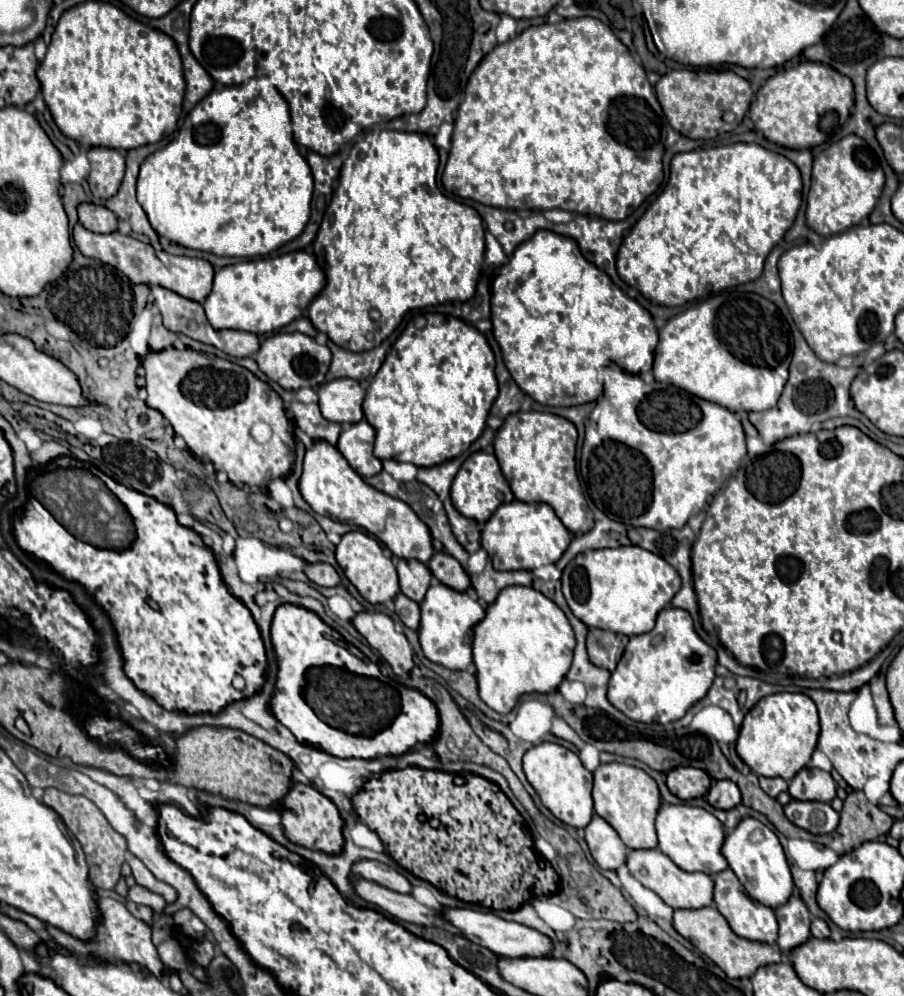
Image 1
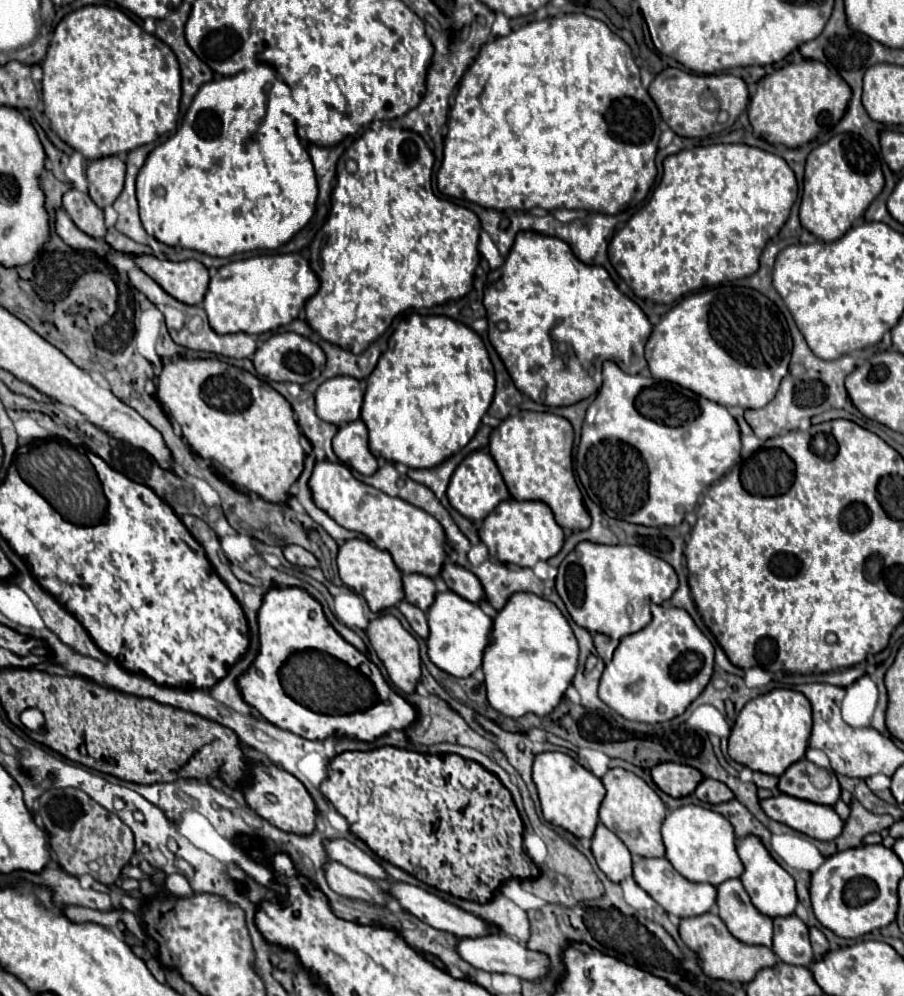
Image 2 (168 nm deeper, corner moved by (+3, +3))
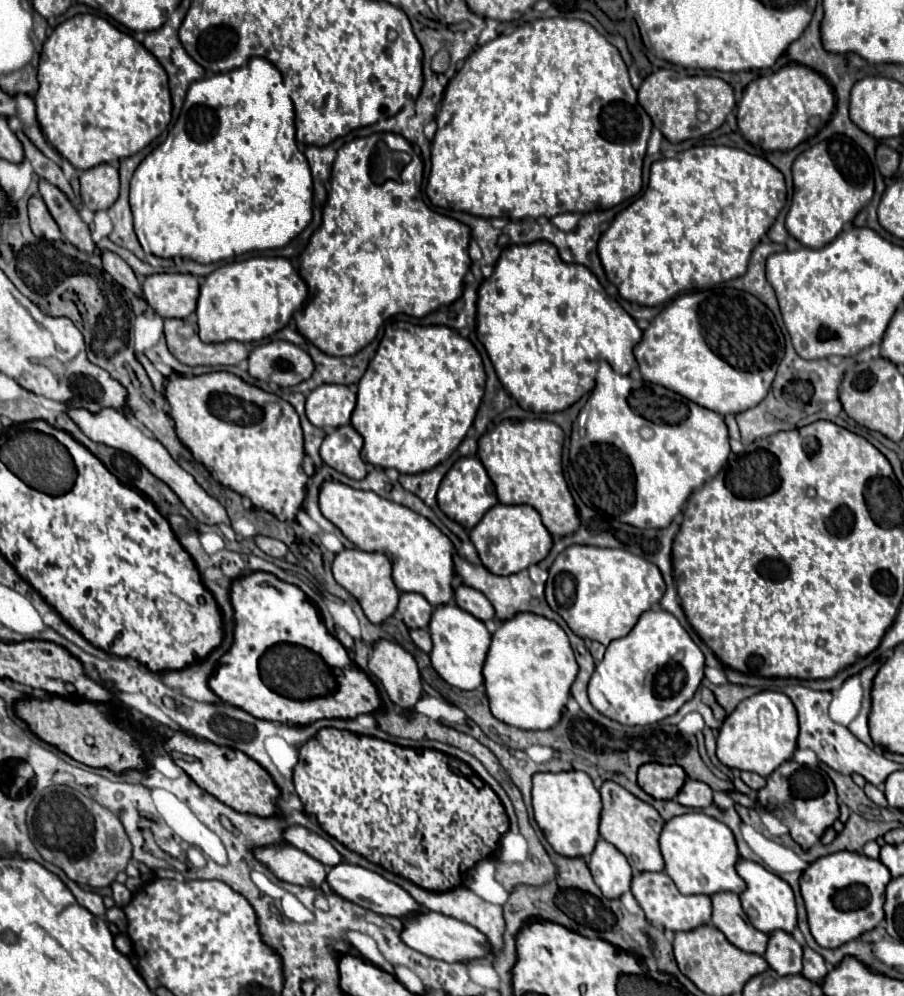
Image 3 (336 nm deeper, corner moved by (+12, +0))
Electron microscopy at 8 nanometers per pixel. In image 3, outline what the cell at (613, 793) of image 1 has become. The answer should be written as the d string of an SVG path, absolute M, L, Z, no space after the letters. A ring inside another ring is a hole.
M606 780L600 788L602 794L602 814L600 814L600 836L608 840L612 846L616 846L630 862L634 872L660 872L664 870L664 860L658 848L658 836L664 826L664 820L660 818L658 810L640 798L636 798L632 792L622 788L620 784Z

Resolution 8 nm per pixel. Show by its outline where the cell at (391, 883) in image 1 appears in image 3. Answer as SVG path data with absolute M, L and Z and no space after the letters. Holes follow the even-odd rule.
M292 826L284 832L284 840L292 846L296 846L298 850L310 854L312 858L320 860L324 866L336 866L336 862L344 862L344 858L340 856L340 852L322 836L318 836L316 832L302 828L302 826Z

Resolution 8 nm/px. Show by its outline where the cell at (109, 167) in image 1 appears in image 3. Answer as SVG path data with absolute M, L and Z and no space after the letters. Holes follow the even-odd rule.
M98 164L80 172L82 202L90 210L108 210L118 198L118 170L110 164Z

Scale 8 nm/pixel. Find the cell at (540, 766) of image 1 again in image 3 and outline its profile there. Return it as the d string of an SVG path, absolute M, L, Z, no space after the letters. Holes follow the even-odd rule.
M536 772L532 776L532 806L534 818L544 832L552 848L562 856L584 856L590 854L600 838L598 822L602 800L600 792L592 784L586 772Z

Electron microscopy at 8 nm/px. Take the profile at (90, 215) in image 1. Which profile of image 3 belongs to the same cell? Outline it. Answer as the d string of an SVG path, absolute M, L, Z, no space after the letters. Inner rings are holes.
M40 180L40 196L44 198L52 218L56 220L56 224L60 226L64 238L78 246L80 250L86 250L86 252L92 252L94 250L94 242L92 242L92 234L90 234L90 228L88 224L80 218L76 206L68 200L68 196L52 186L50 182L46 180Z

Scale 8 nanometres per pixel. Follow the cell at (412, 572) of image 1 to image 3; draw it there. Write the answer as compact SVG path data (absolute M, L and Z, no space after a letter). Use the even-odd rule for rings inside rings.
M402 592L398 602L398 612L408 628L428 628L432 606L430 602L416 592Z

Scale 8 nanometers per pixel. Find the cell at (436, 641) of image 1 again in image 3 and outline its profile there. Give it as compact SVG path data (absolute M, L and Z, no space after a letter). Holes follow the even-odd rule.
M454 602L440 604L434 608L428 632L432 638L432 668L444 678L450 686L460 688L460 690L474 690L478 688L484 678L482 678L482 666L486 652L490 648L490 632L484 626L482 620L474 618L470 612L458 608Z

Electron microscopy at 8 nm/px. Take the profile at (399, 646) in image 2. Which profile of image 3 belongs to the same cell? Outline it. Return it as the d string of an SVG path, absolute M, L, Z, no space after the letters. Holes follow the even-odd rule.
M380 638L372 644L368 660L370 672L382 682L390 700L402 710L412 710L422 696L416 660L396 640Z

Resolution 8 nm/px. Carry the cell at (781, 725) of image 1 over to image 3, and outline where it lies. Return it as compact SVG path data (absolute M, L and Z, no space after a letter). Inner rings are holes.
M764 690L742 700L736 710L724 720L718 734L718 760L736 770L750 770L760 776L770 776L780 764L792 758L798 740L798 716L792 700L782 692Z

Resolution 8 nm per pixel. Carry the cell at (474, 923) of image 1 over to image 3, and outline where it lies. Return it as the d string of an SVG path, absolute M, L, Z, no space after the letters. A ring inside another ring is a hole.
M338 864L334 868L328 870L328 876L326 876L326 882L334 888L334 892L362 908L368 908L376 914L384 914L384 916L394 916L394 918L404 918L404 914L408 914L408 910L424 910L422 906L416 906L416 900L404 890L400 888L398 884L386 880L384 876L376 874L376 872L370 872L362 866L354 866L354 864Z

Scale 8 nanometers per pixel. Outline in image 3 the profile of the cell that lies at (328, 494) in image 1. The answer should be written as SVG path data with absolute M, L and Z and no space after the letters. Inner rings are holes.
M324 482L318 504L322 514L360 550L382 552L392 562L392 578L400 592L418 592L432 606L452 600L452 542L428 518L410 508L340 482Z

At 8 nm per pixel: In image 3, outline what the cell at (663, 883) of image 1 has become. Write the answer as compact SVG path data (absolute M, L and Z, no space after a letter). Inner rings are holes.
M638 872L632 878L630 890L638 900L640 908L644 910L648 922L652 924L660 924L672 932L678 932L678 930L692 930L700 924L710 922L710 914L712 914L710 896L678 892L678 888L674 886L674 882L666 872Z

